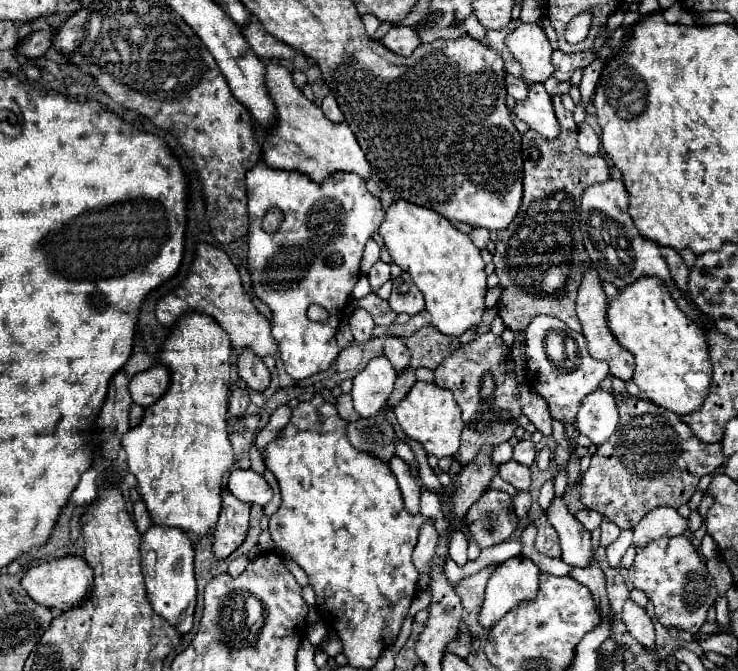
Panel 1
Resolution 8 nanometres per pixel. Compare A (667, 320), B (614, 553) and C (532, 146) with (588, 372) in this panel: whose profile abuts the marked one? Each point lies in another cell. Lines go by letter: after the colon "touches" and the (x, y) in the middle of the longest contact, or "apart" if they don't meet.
A: apart
B: apart
C: touches (555, 318)

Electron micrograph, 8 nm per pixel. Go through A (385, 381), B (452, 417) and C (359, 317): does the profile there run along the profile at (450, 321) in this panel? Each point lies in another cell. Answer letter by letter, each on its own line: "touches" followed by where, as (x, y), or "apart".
A: apart
B: apart
C: apart

